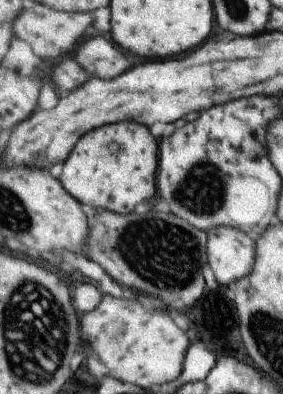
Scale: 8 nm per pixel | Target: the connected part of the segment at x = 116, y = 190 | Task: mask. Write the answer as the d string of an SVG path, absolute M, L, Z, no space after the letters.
M119 123L105 125L87 133L72 155L63 163L63 173L59 176L65 189L77 198L85 207L91 206L100 210L111 210L117 213L131 213L139 203L151 201L158 191L157 169L160 169L159 147L153 133L139 123Z

